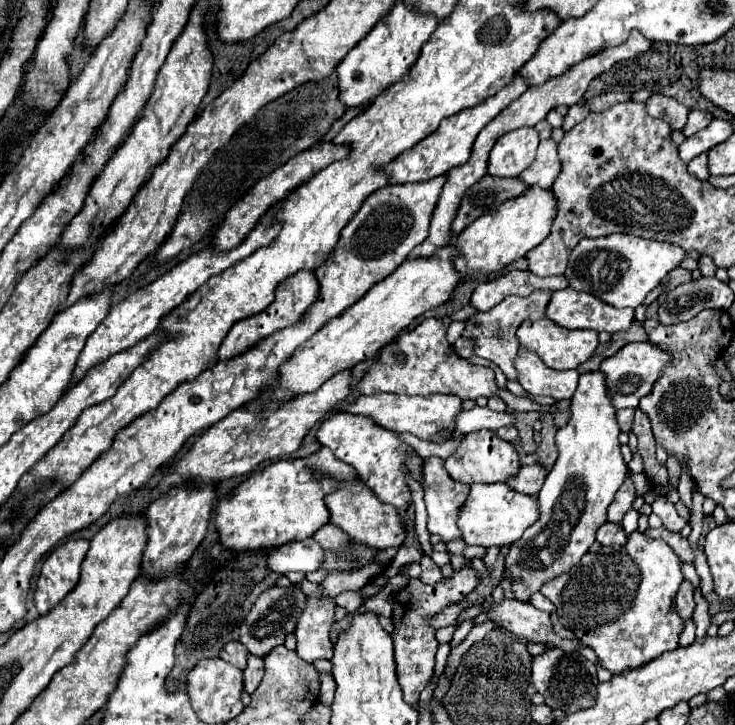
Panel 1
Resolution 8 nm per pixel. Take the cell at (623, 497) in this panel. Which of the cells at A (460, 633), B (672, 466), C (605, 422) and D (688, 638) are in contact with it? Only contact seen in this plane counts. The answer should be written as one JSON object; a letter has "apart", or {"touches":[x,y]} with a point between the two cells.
{"A":"apart","B":"apart","C":{"touches":[613,497]},"D":"apart"}

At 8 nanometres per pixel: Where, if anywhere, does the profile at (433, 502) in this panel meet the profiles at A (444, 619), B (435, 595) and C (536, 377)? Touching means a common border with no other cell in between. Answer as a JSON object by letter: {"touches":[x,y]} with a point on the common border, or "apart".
{"A":"apart","B":"apart","C":"apart"}

